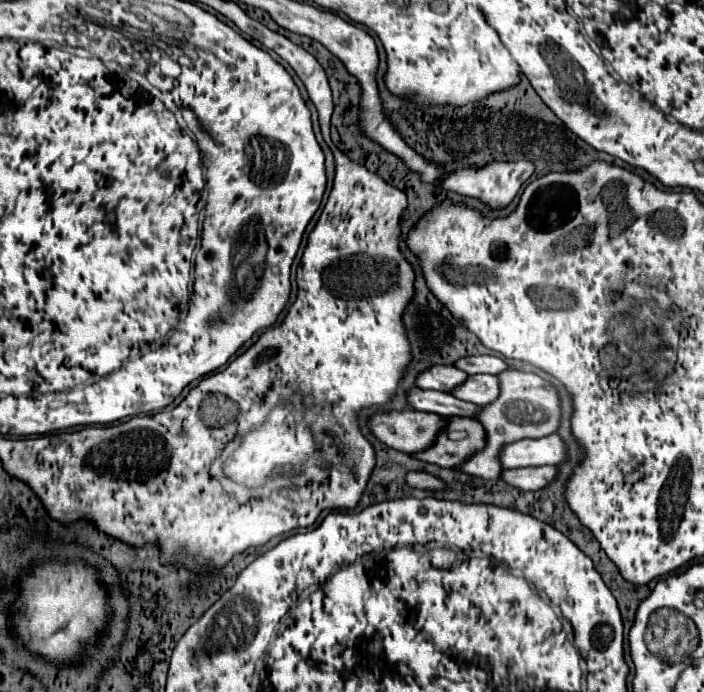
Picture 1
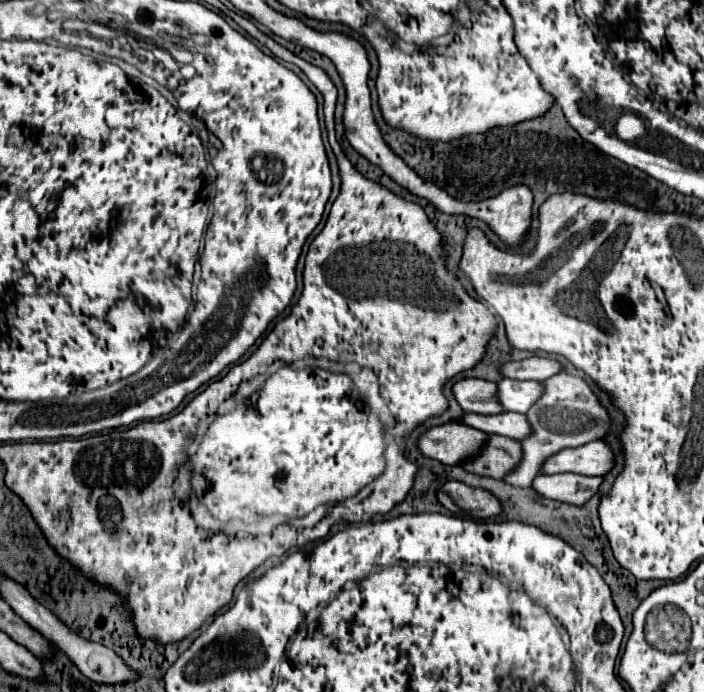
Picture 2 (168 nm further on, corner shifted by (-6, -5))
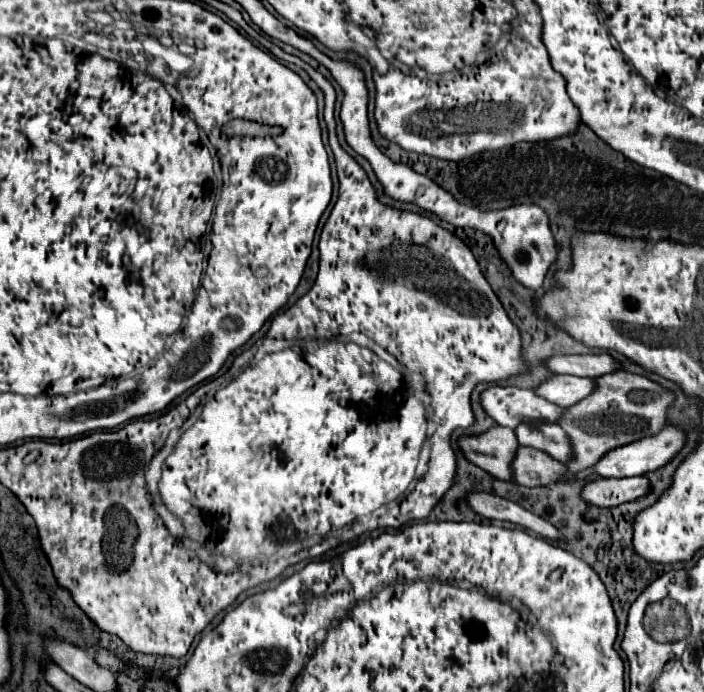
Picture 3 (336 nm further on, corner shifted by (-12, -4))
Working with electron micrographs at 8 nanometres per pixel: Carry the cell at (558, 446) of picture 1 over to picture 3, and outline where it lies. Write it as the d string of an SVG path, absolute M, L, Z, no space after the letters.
M668 425L658 435L652 435L652 437L634 441L630 445L624 445L620 449L614 449L612 453L606 453L596 467L590 467L590 469L580 471L576 477L578 479L584 479L590 473L598 473L600 477L634 477L634 475L644 475L644 473L650 473L650 471L656 471L656 469L668 465L682 451L684 443L686 443L684 431L680 427L676 427L676 425Z

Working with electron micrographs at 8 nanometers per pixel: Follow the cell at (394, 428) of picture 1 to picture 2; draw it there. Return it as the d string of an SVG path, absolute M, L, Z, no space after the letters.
M446 422L446 424L432 426L426 432L422 432L416 446L426 458L440 460L442 464L460 464L464 458L470 458L470 456L478 454L482 444L486 442L486 438L488 438L488 434L484 434L484 432L476 430L476 428L470 428L470 426L462 424L462 422Z

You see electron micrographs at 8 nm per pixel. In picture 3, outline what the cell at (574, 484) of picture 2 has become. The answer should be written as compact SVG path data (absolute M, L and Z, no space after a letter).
M648 477L626 479L598 479L584 487L582 497L598 507L616 507L644 497L650 491Z

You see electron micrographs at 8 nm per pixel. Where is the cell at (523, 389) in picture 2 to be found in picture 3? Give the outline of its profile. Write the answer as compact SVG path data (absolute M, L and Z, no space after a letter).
M554 375L552 379L544 381L536 389L536 393L540 393L540 397L556 405L572 407L584 397L588 397L590 393L594 393L594 389L596 389L596 379L574 377L574 375Z

